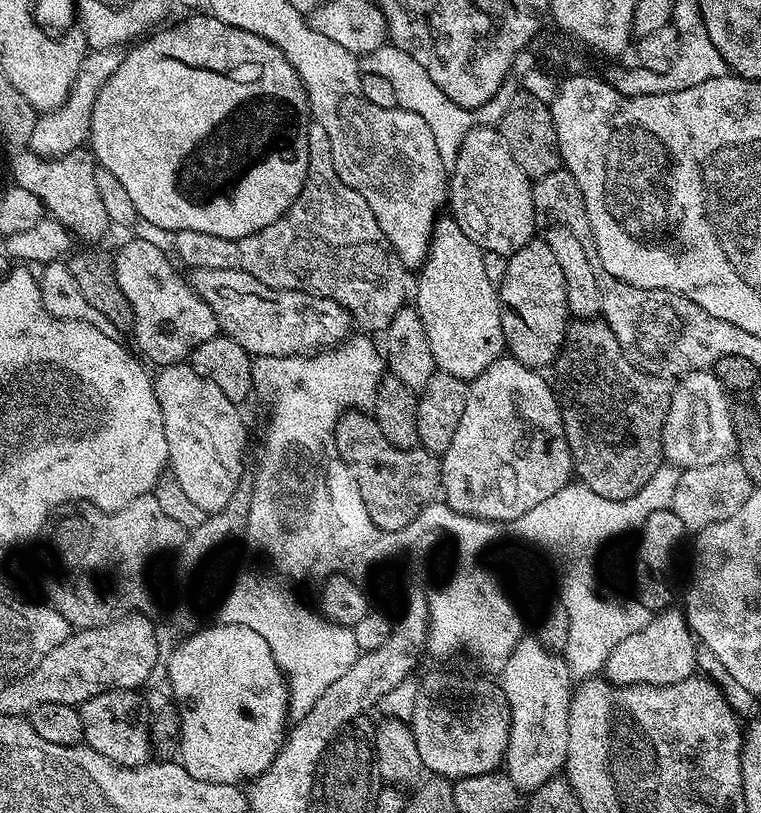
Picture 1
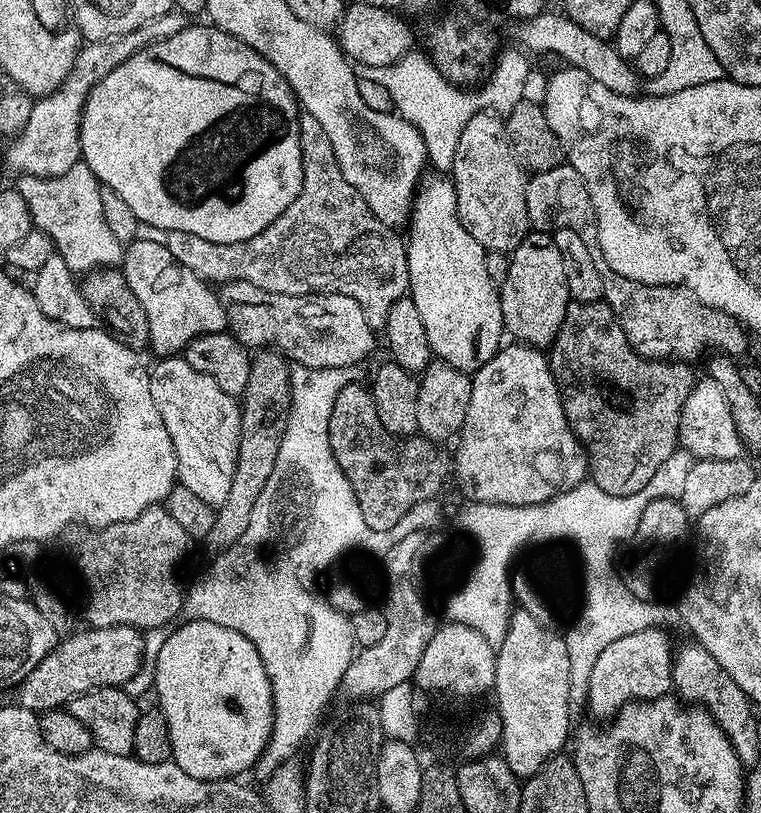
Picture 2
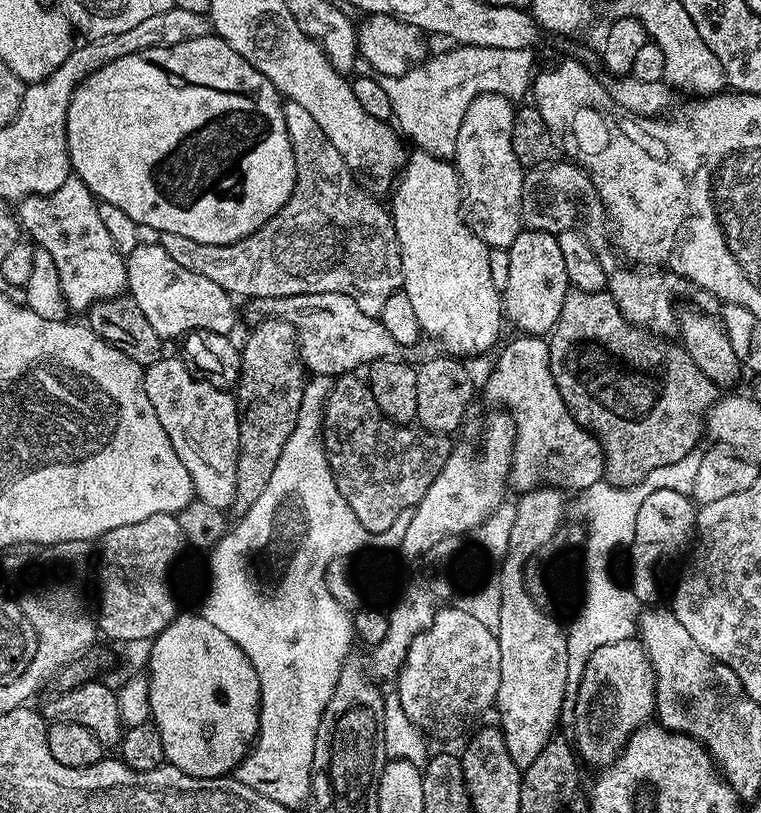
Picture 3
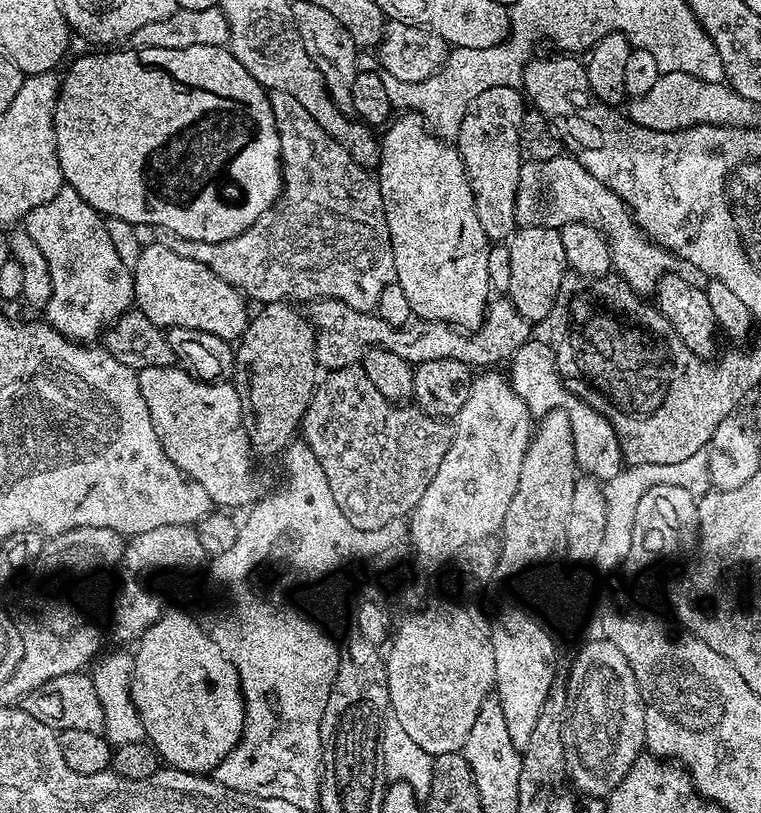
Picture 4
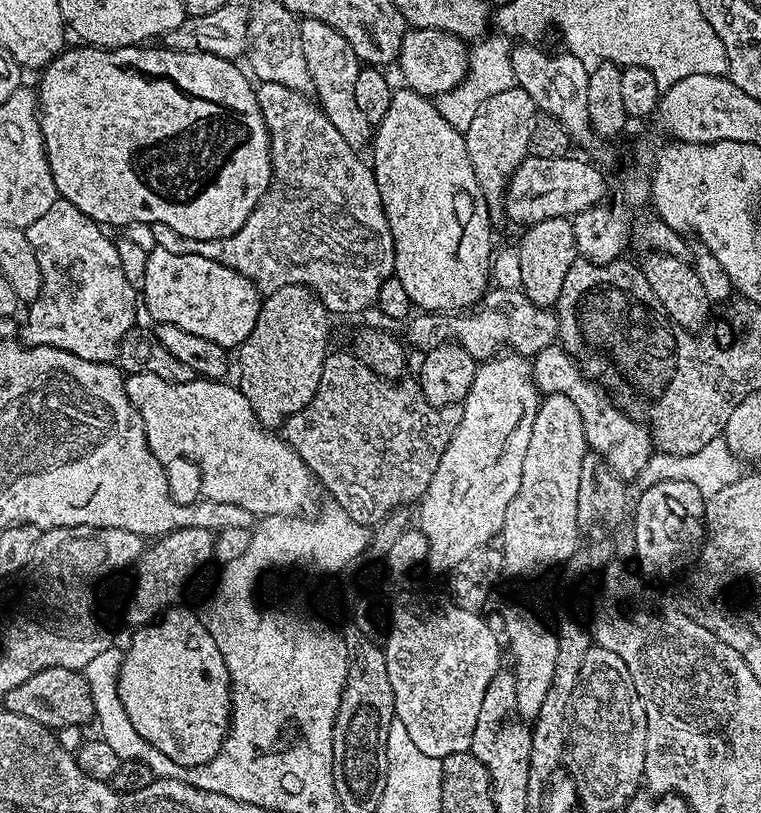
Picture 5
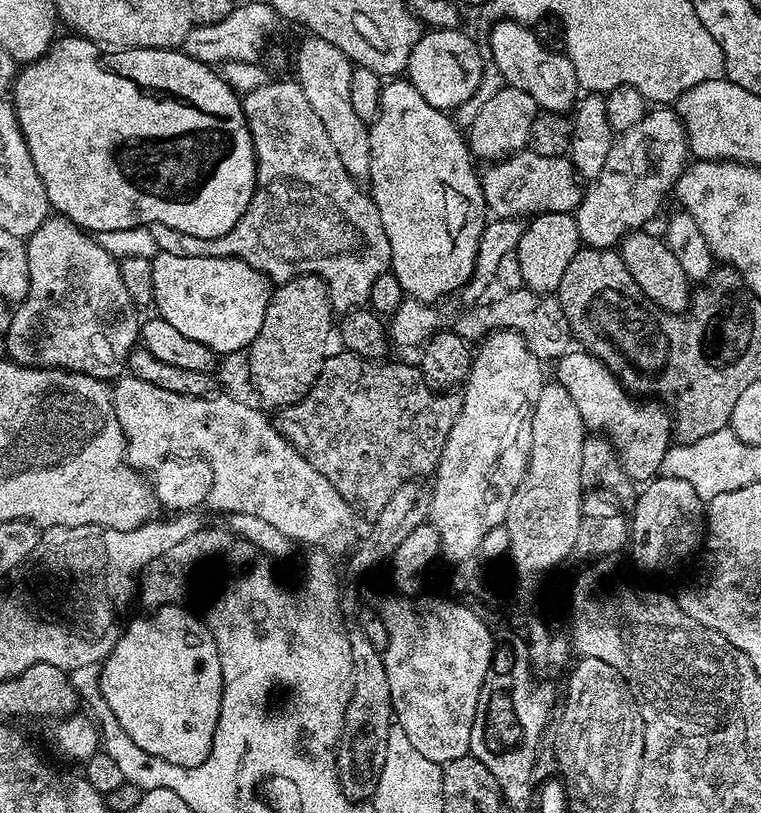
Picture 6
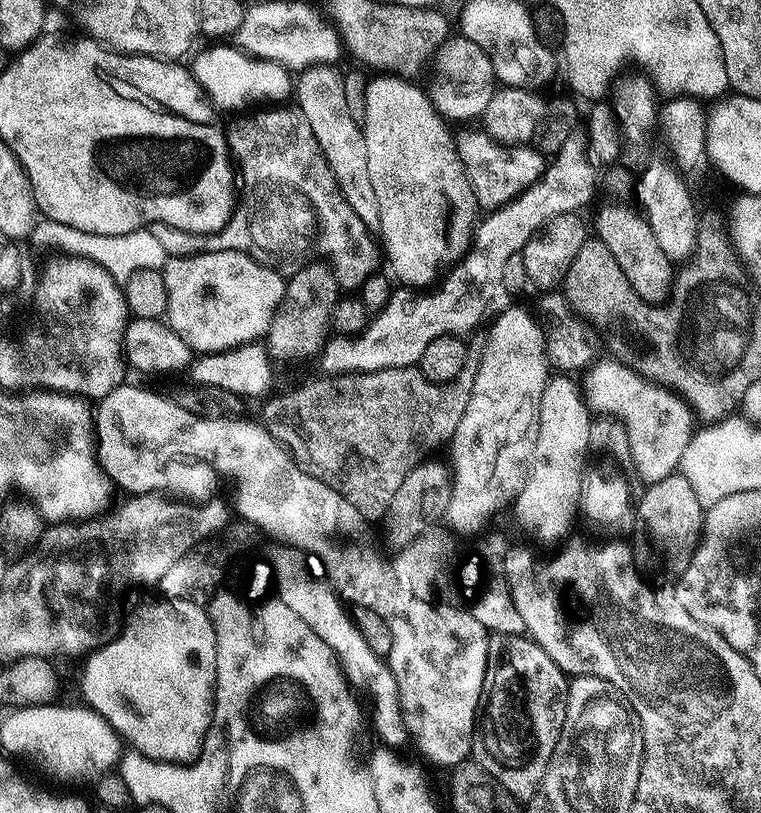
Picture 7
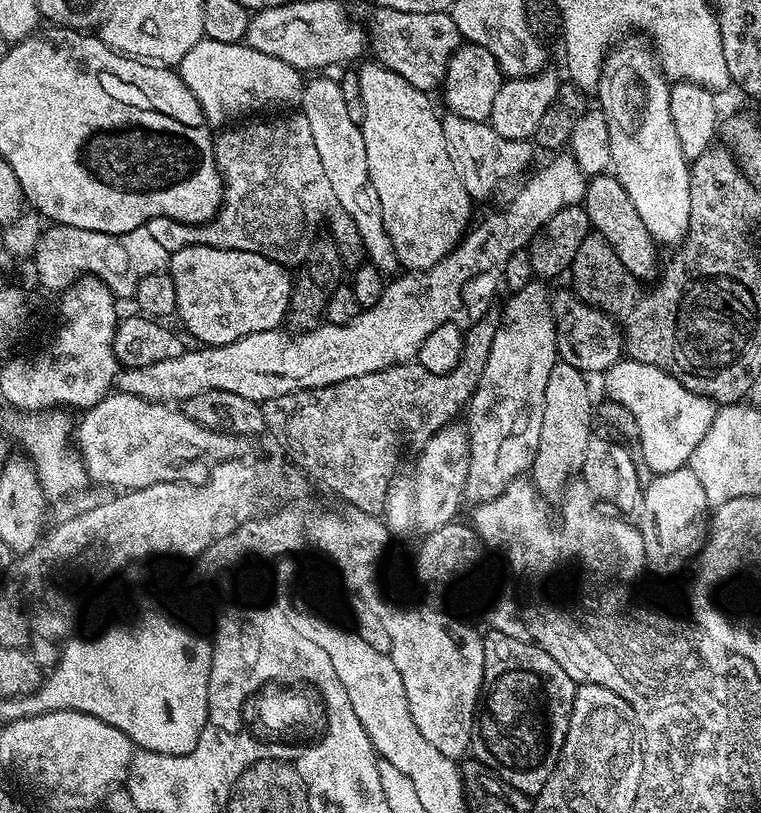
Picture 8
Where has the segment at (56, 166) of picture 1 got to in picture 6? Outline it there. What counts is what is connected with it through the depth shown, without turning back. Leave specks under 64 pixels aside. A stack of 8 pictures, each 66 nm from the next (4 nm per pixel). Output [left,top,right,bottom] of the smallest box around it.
[6,214,142,381]

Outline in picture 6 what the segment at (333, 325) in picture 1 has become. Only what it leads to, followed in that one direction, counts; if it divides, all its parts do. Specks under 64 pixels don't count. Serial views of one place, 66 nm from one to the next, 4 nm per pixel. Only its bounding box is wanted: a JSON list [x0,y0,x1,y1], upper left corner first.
[454,287,574,362]

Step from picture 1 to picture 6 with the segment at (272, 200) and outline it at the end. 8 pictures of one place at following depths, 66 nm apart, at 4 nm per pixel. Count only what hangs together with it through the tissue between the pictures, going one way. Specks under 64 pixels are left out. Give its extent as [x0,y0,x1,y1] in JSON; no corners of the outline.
[10,34,256,238]

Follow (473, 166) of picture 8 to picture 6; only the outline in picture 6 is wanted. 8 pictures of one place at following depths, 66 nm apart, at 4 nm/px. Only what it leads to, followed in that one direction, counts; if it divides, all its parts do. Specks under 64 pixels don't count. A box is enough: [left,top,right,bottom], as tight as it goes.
[482,150,582,220]

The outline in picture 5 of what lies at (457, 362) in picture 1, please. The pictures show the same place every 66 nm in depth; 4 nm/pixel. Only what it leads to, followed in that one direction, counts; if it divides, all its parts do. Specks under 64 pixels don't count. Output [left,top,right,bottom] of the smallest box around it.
[370,86,494,312]

